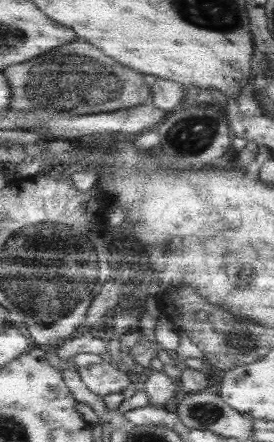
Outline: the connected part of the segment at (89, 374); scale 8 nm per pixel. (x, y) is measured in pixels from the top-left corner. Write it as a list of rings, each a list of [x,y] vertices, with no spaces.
[[[81,353],[75,357],[75,363],[87,387],[102,397],[121,393],[133,382],[129,372],[113,367],[97,354]]]

